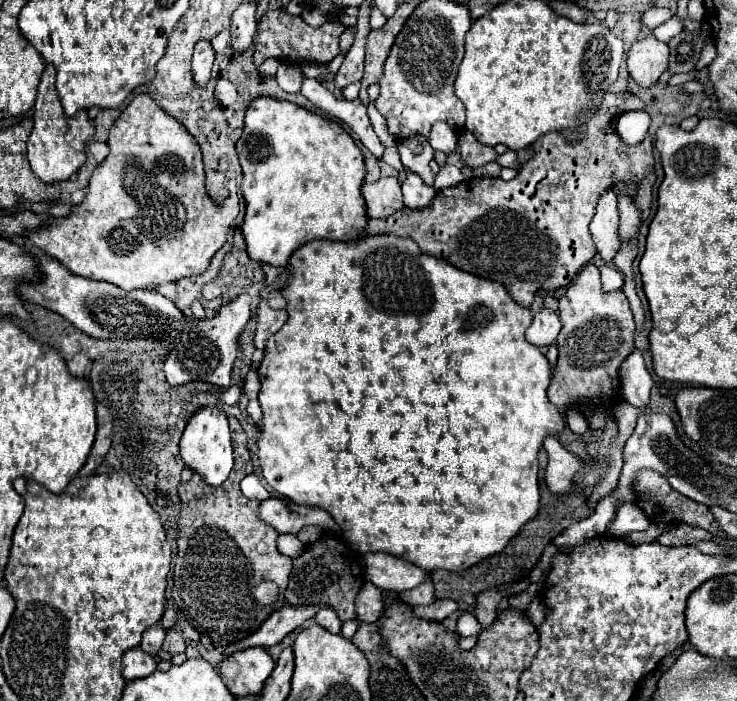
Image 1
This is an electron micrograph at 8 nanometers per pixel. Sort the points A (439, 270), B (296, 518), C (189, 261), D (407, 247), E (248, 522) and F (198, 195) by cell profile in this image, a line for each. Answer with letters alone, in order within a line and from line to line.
A D
B
C F
E

